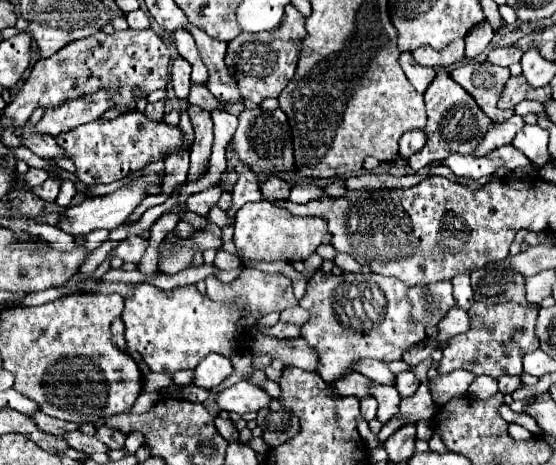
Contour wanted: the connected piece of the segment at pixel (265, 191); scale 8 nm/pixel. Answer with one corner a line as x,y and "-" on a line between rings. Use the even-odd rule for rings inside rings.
270,177
260,185
260,191
266,199
288,199
290,185
278,177

